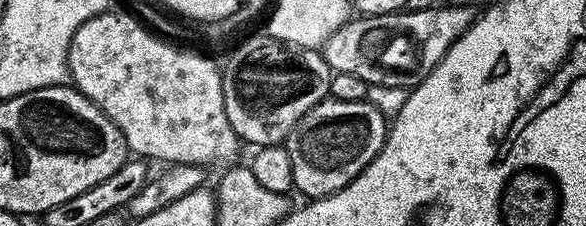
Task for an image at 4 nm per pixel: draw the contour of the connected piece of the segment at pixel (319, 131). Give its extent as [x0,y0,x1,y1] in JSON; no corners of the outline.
[284,97,387,200]

